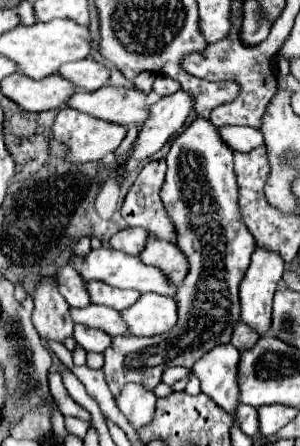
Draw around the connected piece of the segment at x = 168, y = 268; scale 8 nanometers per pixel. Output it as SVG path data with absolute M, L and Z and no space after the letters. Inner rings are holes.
M150 237L138 257L146 265L162 269L170 285L180 285L182 277L186 277L186 269L188 269L186 257L182 257L182 251L176 245Z

